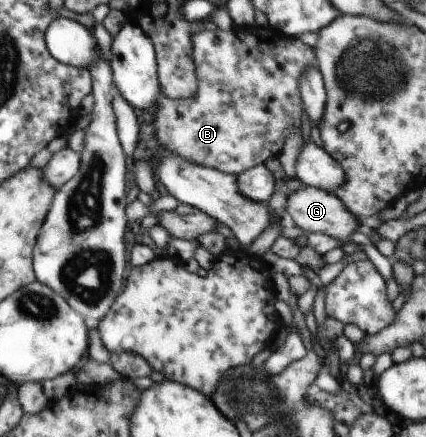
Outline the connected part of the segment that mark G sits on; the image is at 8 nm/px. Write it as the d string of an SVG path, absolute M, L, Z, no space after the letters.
M304 186L288 194L286 201L286 211L292 216L298 227L301 227L307 233L323 233L328 237L334 237L336 241L345 243L350 241L350 237L360 227L359 218L352 215L346 205L334 195L333 192L324 191L314 186Z

